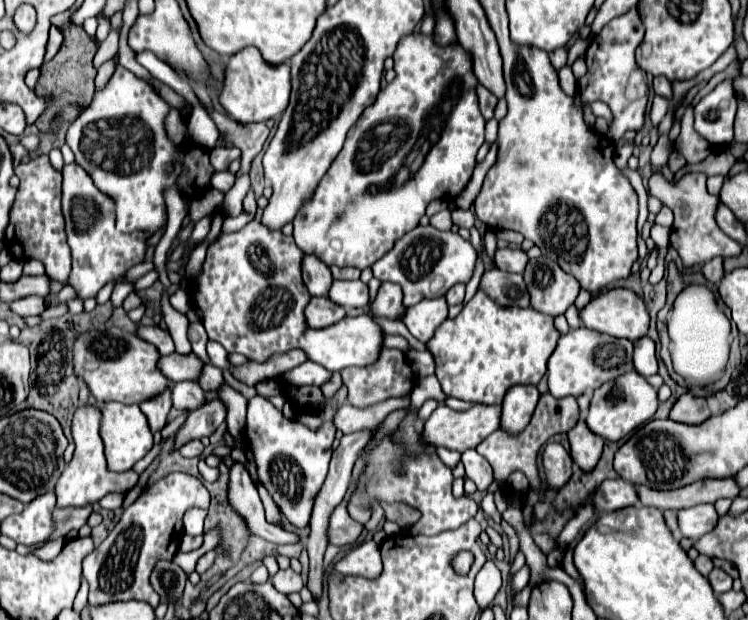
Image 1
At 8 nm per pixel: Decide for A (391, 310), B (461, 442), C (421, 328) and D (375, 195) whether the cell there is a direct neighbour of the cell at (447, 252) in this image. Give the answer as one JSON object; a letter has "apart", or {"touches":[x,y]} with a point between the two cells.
{"A":{"touches":[401,290]},"B":"apart","C":{"touches":[424,299]},"D":{"touches":[393,245]}}

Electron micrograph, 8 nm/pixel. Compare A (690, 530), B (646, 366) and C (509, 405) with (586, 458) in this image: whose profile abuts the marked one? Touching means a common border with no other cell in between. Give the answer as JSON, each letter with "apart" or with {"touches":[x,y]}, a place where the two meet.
{"A":"apart","B":"apart","C":"apart"}

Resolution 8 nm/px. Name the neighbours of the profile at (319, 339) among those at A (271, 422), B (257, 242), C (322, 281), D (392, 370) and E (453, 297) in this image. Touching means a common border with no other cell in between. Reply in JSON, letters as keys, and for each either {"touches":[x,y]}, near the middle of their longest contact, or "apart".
{"A":"apart","B":{"touches":[301,337]},"C":"apart","D":{"touches":[364,365]},"E":"apart"}

